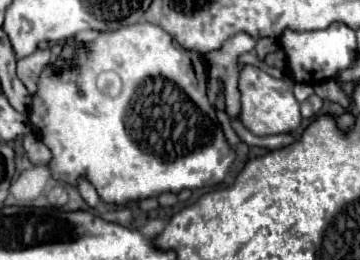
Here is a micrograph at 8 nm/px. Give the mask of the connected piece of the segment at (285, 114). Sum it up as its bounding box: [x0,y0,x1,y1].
[239,65,301,137]

